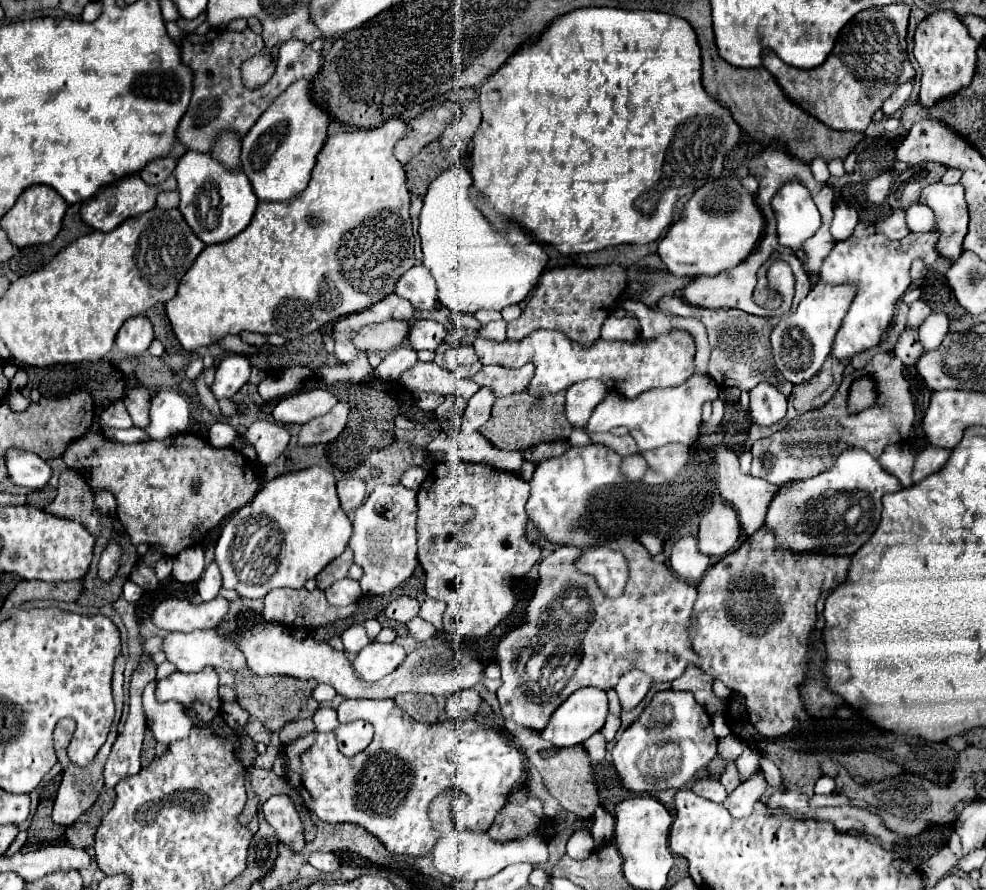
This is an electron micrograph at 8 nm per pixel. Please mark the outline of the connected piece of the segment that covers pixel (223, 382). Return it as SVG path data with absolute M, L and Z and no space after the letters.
M230 354L222 358L212 386L214 398L232 398L248 382L248 378L250 378L250 360L246 356Z

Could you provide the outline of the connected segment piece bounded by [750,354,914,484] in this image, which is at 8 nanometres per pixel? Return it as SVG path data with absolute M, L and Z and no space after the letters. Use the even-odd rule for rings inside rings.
M876 354L870 364L866 364L862 370L854 370L848 374L838 390L838 396L834 396L826 406L810 410L786 424L780 432L774 432L768 438L760 438L752 444L752 476L764 478L770 484L784 484L792 480L806 480L814 478L826 468L832 466L832 462L848 448L862 448L874 458L882 454L882 450L888 444L900 444L908 440L910 428L914 422L914 404L912 396L906 384L906 378L902 374L904 364L898 358L890 358L888 354ZM872 376L876 384L882 384L884 390L878 394L878 400L874 406L864 408L860 412L848 410L848 392L854 378Z

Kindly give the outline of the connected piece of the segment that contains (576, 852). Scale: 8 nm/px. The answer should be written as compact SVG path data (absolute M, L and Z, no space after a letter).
M588 830L574 832L568 840L568 856L570 858L588 858L594 852L594 840L590 840Z

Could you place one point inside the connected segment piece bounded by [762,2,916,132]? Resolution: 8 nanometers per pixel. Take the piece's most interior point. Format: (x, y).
(869, 60)

